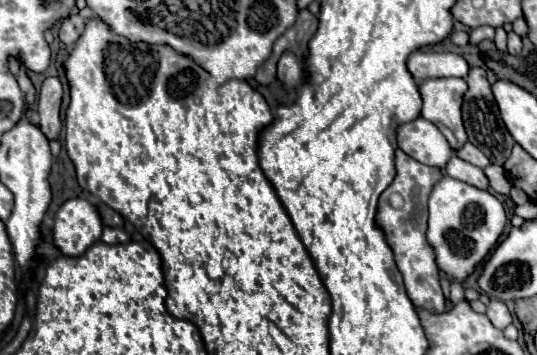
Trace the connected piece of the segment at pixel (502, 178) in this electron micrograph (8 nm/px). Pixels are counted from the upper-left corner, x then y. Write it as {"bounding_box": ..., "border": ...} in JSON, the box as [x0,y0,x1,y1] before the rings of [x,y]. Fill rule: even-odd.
{"bounding_box":[484,164,512,196],"border":[[[488,164],[488,166],[484,168],[484,174],[486,174],[486,178],[488,178],[488,182],[490,182],[490,186],[492,186],[494,192],[504,194],[504,196],[510,194],[512,184],[510,184],[508,172],[506,172],[502,166],[498,166],[498,164]]]}

